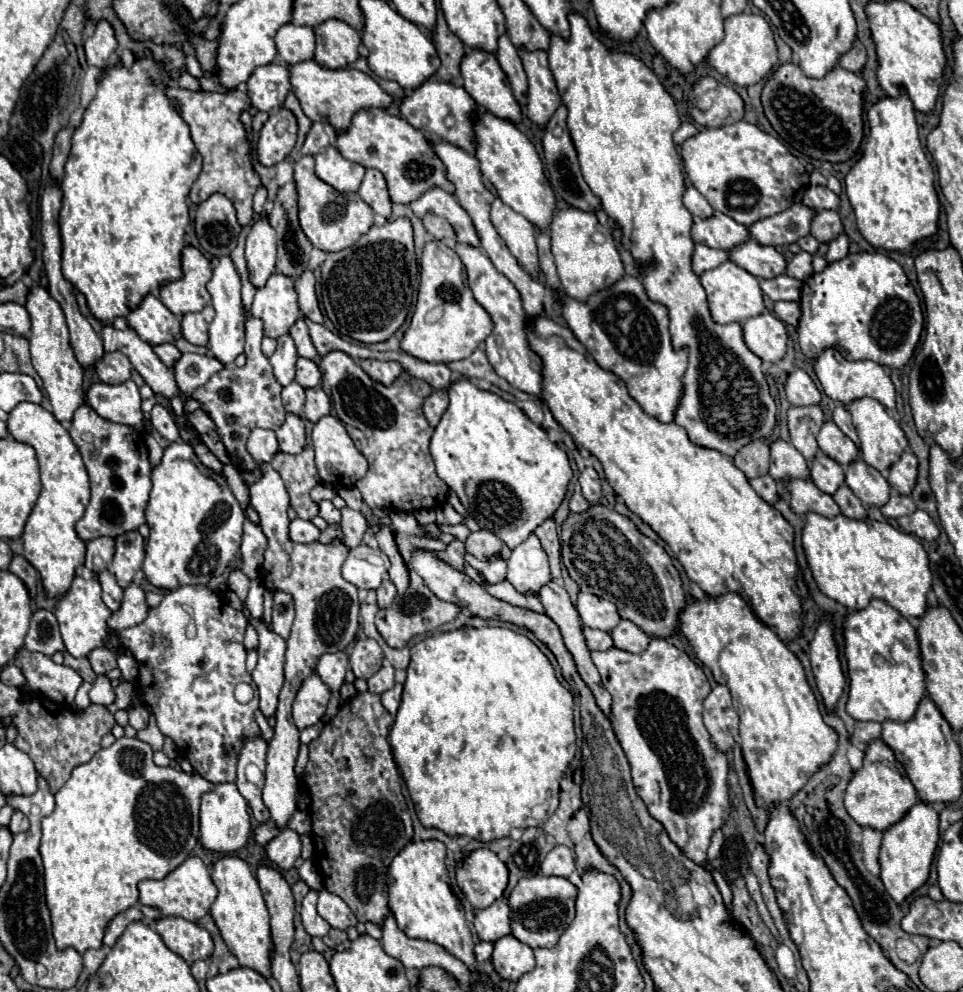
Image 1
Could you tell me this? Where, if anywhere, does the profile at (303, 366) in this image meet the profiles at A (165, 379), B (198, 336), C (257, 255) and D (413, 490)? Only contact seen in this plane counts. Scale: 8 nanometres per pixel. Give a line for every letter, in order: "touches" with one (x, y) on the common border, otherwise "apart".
A: apart
B: apart
C: apart
D: touches (319, 371)

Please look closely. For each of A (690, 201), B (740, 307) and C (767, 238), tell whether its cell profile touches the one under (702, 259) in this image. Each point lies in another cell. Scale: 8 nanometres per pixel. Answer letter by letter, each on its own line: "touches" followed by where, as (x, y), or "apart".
A: apart
B: touches (714, 267)
C: apart

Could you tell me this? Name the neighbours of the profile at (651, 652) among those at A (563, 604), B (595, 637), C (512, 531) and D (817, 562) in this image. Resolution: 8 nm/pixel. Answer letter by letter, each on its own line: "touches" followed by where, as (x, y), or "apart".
A: touches (602, 682)
B: touches (602, 650)
C: apart
D: apart

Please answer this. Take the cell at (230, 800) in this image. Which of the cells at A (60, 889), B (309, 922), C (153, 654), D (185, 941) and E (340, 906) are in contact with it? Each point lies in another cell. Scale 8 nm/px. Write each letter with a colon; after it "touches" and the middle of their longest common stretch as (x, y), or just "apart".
A: touches (198, 812)
B: apart
C: touches (224, 782)
D: apart
E: apart

